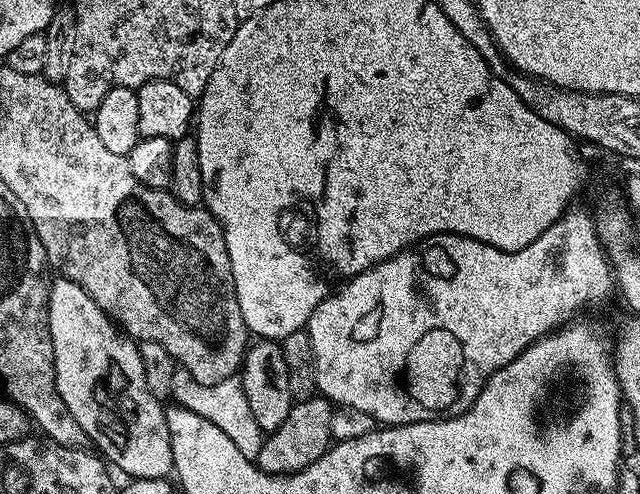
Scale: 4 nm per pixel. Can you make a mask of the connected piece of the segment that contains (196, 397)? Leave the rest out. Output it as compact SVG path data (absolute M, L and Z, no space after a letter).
M178 368L175 372L175 380L171 380L171 388L172 401L176 405L195 412L195 416L203 416L203 420L211 420L211 424L216 424L220 430L227 432L227 436L231 436L235 448L239 448L243 456L256 460L266 435L259 428L259 424L255 424L255 416L247 405L247 396L241 387L240 377L234 376L219 384L199 384L199 380L191 376L191 372Z

